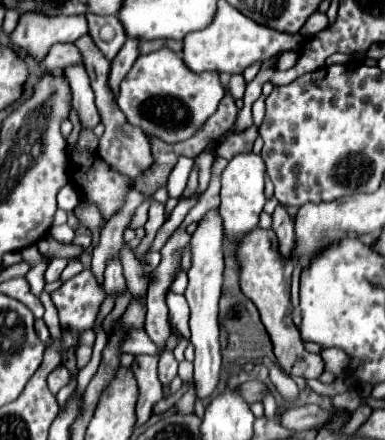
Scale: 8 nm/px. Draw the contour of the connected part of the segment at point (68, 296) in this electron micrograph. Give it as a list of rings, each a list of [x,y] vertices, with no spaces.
[[[83,269],[81,273],[65,281],[57,291],[53,291],[53,303],[59,311],[59,321],[63,327],[63,353],[71,345],[79,343],[77,335],[81,331],[93,327],[103,299],[105,291],[95,281],[89,269]]]

